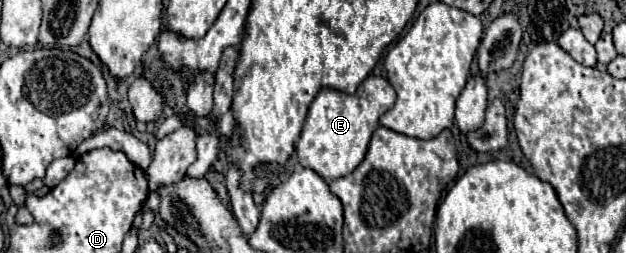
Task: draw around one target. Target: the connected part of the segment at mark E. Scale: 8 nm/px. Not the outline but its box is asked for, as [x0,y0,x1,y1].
[296,75,396,181]

